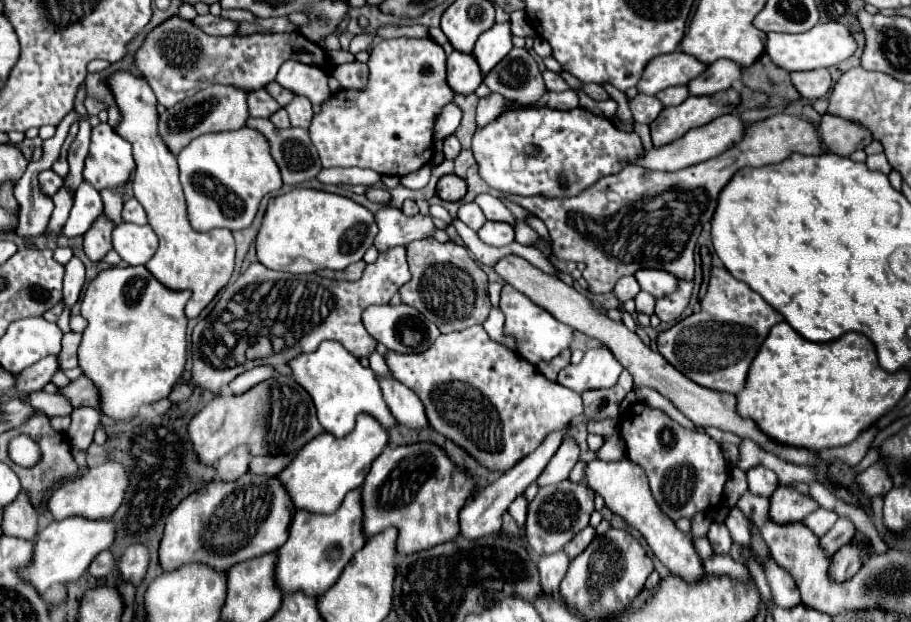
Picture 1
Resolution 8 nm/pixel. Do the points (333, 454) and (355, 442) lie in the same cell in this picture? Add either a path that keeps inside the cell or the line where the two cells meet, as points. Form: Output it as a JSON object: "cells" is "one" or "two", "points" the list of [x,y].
{"cells":"one","points":[[345,449]]}

